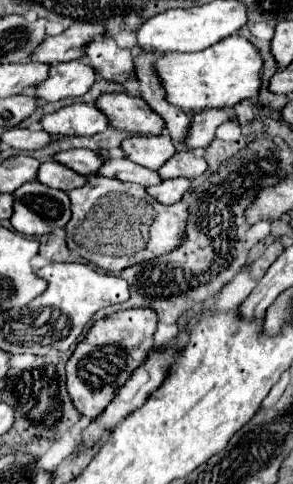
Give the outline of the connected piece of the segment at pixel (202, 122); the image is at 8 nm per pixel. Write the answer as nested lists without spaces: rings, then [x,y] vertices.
[[[213,108],[213,110],[201,110],[193,114],[191,122],[191,138],[187,138],[187,150],[193,148],[207,148],[213,138],[217,126],[231,120],[231,110],[227,108]]]

